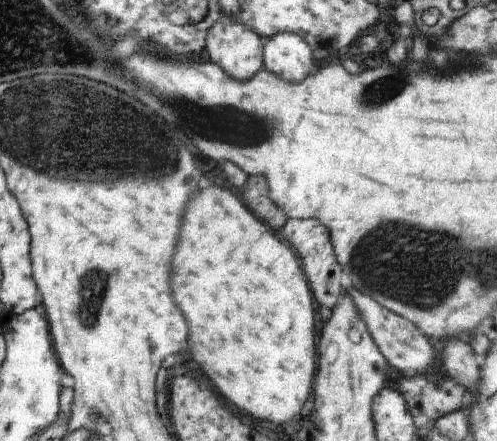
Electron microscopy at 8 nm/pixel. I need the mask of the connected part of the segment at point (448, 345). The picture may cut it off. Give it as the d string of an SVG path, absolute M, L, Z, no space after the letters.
M451 338L438 349L442 354L442 366L446 374L462 384L468 390L474 391L480 384L480 365L474 358L474 348L464 340Z

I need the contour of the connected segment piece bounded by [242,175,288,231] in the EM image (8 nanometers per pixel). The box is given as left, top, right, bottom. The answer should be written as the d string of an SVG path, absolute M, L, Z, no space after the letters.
M250 175L244 188L242 188L242 200L256 216L274 231L281 231L285 226L288 216L284 210L270 200L270 188L266 178L260 175Z

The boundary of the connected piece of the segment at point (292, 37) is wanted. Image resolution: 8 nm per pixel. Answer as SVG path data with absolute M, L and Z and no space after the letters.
M280 32L264 40L263 60L265 70L278 74L285 82L302 82L310 72L316 71L314 70L313 50L302 36L292 32Z

